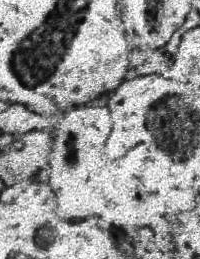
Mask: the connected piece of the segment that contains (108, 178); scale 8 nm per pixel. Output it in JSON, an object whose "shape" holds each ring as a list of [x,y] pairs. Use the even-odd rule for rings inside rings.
{"shape":[[[73,105],[69,107],[53,131],[53,151],[49,155],[49,185],[57,195],[57,215],[63,219],[85,219],[101,217],[109,227],[127,229],[145,225],[137,213],[139,201],[139,173],[147,159],[145,147],[133,147],[119,161],[105,157],[103,147],[111,133],[111,117],[107,107]]]}

